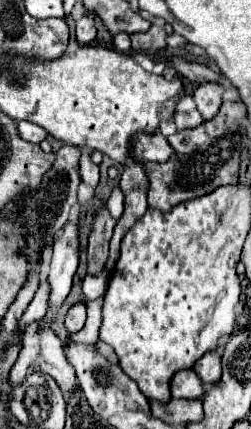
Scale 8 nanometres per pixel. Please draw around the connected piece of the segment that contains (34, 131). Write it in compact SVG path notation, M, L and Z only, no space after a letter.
M19 121L17 131L19 131L19 137L29 141L29 143L41 143L47 137L47 131L43 127L29 123L29 121Z

